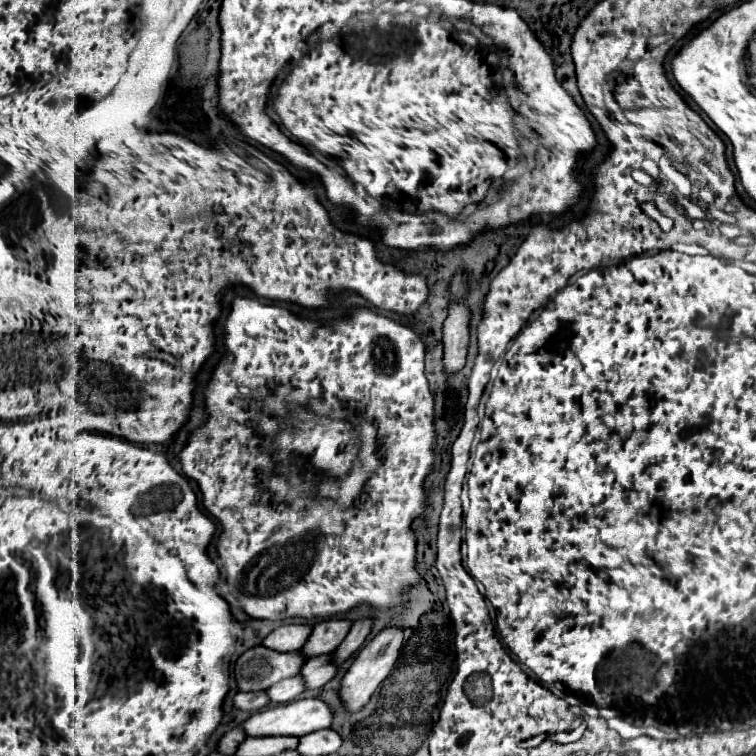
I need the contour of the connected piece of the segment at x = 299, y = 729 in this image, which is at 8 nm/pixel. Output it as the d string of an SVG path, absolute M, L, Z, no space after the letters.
M299 699L287 705L267 707L241 723L247 737L301 737L331 727L333 711L321 699Z

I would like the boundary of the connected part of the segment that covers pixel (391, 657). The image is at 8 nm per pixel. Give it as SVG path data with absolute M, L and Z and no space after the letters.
M387 627L383 629L371 643L367 643L367 647L363 647L359 651L359 655L355 657L355 661L351 663L351 667L347 669L347 673L341 679L341 689L339 689L339 697L343 701L343 707L347 713L357 713L361 711L371 695L375 693L375 689L387 679L387 675L391 673L397 657L399 657L399 649L403 645L403 633L401 627Z

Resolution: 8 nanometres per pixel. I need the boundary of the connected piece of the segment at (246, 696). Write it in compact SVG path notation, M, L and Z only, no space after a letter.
M253 691L253 693L237 693L233 697L233 705L243 711L257 711L269 705L265 691Z

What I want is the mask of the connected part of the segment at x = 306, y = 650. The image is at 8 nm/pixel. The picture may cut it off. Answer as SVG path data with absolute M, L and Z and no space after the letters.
M329 619L329 621L317 623L311 629L311 635L307 637L305 645L299 649L299 653L303 653L305 659L333 653L349 633L349 627L351 623L345 619Z

